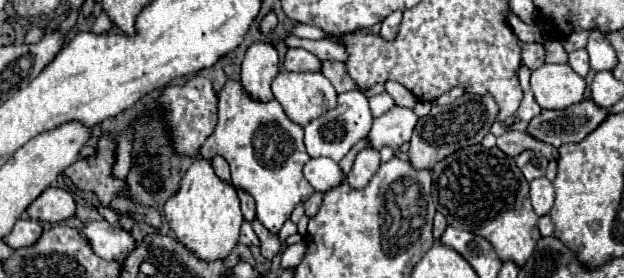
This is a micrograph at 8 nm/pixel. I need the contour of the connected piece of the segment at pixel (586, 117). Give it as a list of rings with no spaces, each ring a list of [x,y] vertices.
[[[583,100],[565,110],[541,110],[541,114],[527,124],[525,132],[559,148],[561,144],[581,142],[589,132],[593,132],[593,128],[605,122],[605,116],[607,110],[597,106],[593,100]]]

